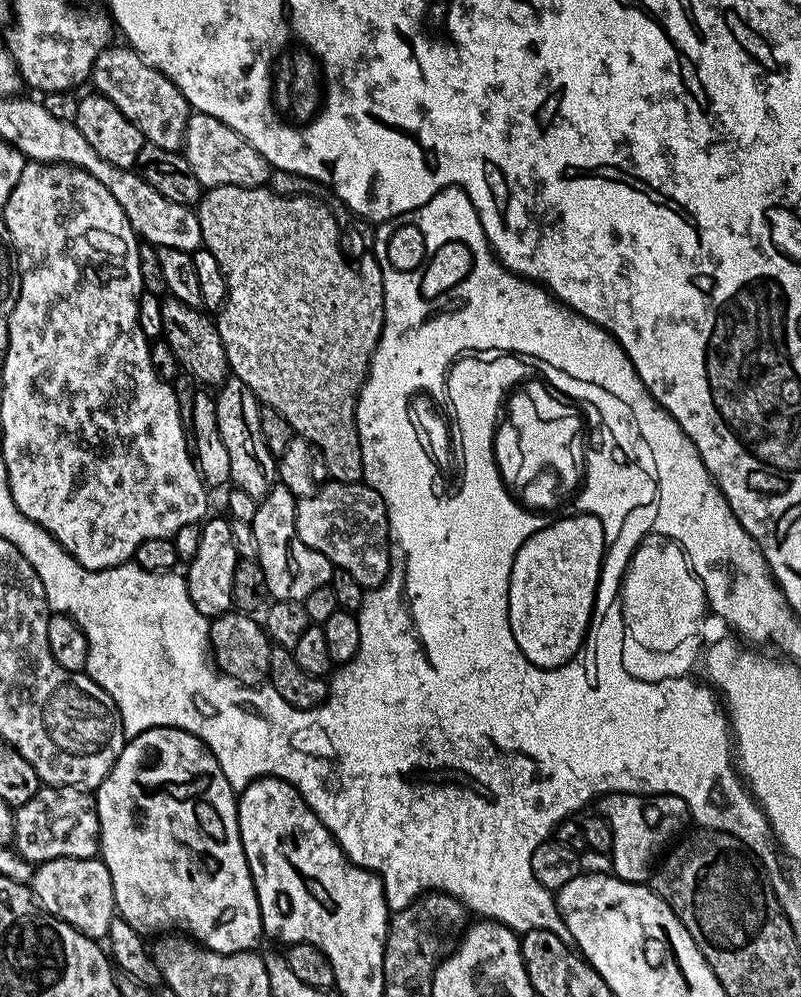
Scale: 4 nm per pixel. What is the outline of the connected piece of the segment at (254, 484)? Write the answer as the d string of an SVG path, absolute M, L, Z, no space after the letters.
M229 375L215 393L216 413L218 414L218 434L226 442L226 451L230 453L230 481L238 489L245 491L257 502L264 499L278 482L278 460L266 446L262 438L262 407L256 395L237 376Z

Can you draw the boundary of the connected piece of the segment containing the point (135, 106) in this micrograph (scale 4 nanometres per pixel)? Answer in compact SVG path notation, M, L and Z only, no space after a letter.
M116 47L105 48L103 54L96 59L96 65L93 66L90 77L90 84L96 87L93 89L99 95L110 98L110 102L114 102L114 106L118 106L118 110L122 110L122 114L126 114L126 118L130 118L138 126L138 130L147 143L162 146L162 150L181 151L190 115L190 109L182 90L178 90L178 86L174 86L174 82L170 82L170 78L163 76L157 68L147 64L133 48Z

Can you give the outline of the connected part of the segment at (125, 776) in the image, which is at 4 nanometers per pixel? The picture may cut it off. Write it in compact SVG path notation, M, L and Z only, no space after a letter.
M151 728L142 734L131 737L118 754L112 771L99 788L94 792L96 809L100 819L100 850L99 859L104 861L106 870L110 870L110 882L114 882L114 902L119 919L125 920L135 932L149 934L168 934L179 930L191 939L201 943L211 952L234 954L250 952L262 940L262 918L256 897L256 887L248 869L248 859L240 841L240 827L236 813L237 793L232 791L230 782L226 782L226 774L222 774L222 766L214 758L214 754L194 734L181 728Z

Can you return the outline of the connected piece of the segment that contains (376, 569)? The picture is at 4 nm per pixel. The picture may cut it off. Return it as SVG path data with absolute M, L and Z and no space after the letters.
M332 480L328 485L317 487L313 496L302 496L296 501L296 529L298 538L306 542L318 554L326 554L326 558L332 563L333 569L348 572L365 590L377 588L388 577L390 566L390 550L388 549L388 515L386 514L386 502L378 490L374 490L369 484L357 482L343 484L340 480Z

